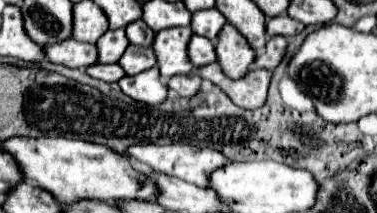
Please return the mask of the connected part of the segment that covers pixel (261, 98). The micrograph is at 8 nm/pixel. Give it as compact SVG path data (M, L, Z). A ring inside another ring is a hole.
M211 63L207 67L199 67L197 73L215 83L221 91L225 91L231 101L243 109L259 109L265 105L267 101L267 89L269 89L269 83L271 83L271 75L273 71L267 71L267 69L251 69L247 73L247 79L229 79L219 63Z

